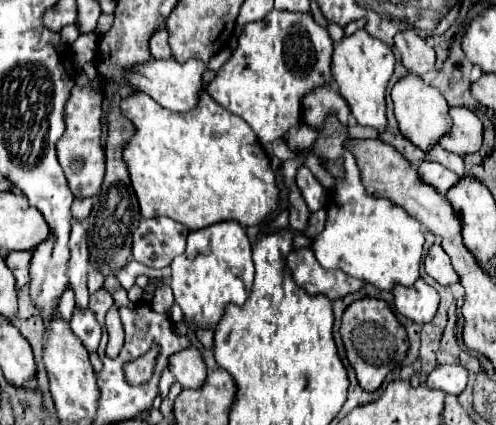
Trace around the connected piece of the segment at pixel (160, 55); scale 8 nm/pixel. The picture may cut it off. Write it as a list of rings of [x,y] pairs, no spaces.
[[[160,30],[156,32],[152,38],[150,38],[150,52],[154,58],[158,60],[168,60],[168,58],[174,58],[172,52],[170,52],[170,44],[168,44],[168,32],[166,30]]]

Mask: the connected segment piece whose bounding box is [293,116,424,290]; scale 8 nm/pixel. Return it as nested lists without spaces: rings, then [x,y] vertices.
[[[334,116],[328,118],[326,128],[320,130],[320,138],[316,140],[312,152],[324,160],[344,158],[346,176],[336,180],[336,196],[328,206],[328,220],[324,232],[318,234],[314,240],[297,233],[293,239],[293,247],[312,248],[318,262],[326,268],[340,268],[346,276],[360,278],[380,290],[392,290],[396,284],[412,288],[420,278],[420,258],[422,258],[422,244],[424,232],[418,220],[406,214],[406,210],[394,204],[388,198],[374,198],[368,196],[358,174],[358,166],[354,156],[344,150],[346,130],[342,124],[336,122]]]

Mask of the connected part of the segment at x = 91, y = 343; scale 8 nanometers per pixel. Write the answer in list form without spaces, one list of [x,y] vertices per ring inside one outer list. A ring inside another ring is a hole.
[[[90,310],[74,312],[70,328],[72,328],[74,336],[80,338],[82,346],[88,352],[96,352],[98,350],[98,344],[100,344],[100,324],[94,320],[94,314]]]

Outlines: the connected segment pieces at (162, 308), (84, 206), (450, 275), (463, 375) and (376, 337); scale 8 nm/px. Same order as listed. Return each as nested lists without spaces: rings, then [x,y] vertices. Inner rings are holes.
[[[152,280],[152,282],[156,284],[154,298],[152,298],[152,302],[150,302],[152,310],[154,310],[154,312],[168,312],[170,306],[174,304],[174,296],[172,296],[170,288],[168,288],[168,286],[160,286],[158,280]]]
[[[88,198],[88,200],[74,200],[74,204],[72,204],[72,218],[82,222],[82,220],[88,218],[90,210],[92,210],[92,198]]]
[[[436,242],[426,260],[424,260],[424,266],[426,266],[426,272],[442,286],[450,286],[454,282],[458,282],[458,274],[456,270],[452,268],[452,262],[450,262],[450,256],[440,248],[440,244]]]
[[[452,364],[452,366],[438,366],[436,370],[430,372],[428,376],[428,388],[438,388],[446,394],[454,394],[458,396],[464,388],[466,388],[466,380],[468,380],[468,372],[466,368]]]
[[[360,298],[352,302],[342,314],[340,336],[346,348],[346,358],[366,392],[378,390],[386,374],[396,366],[396,362],[404,360],[408,350],[408,338],[404,328],[398,324],[390,306],[378,298]]]

